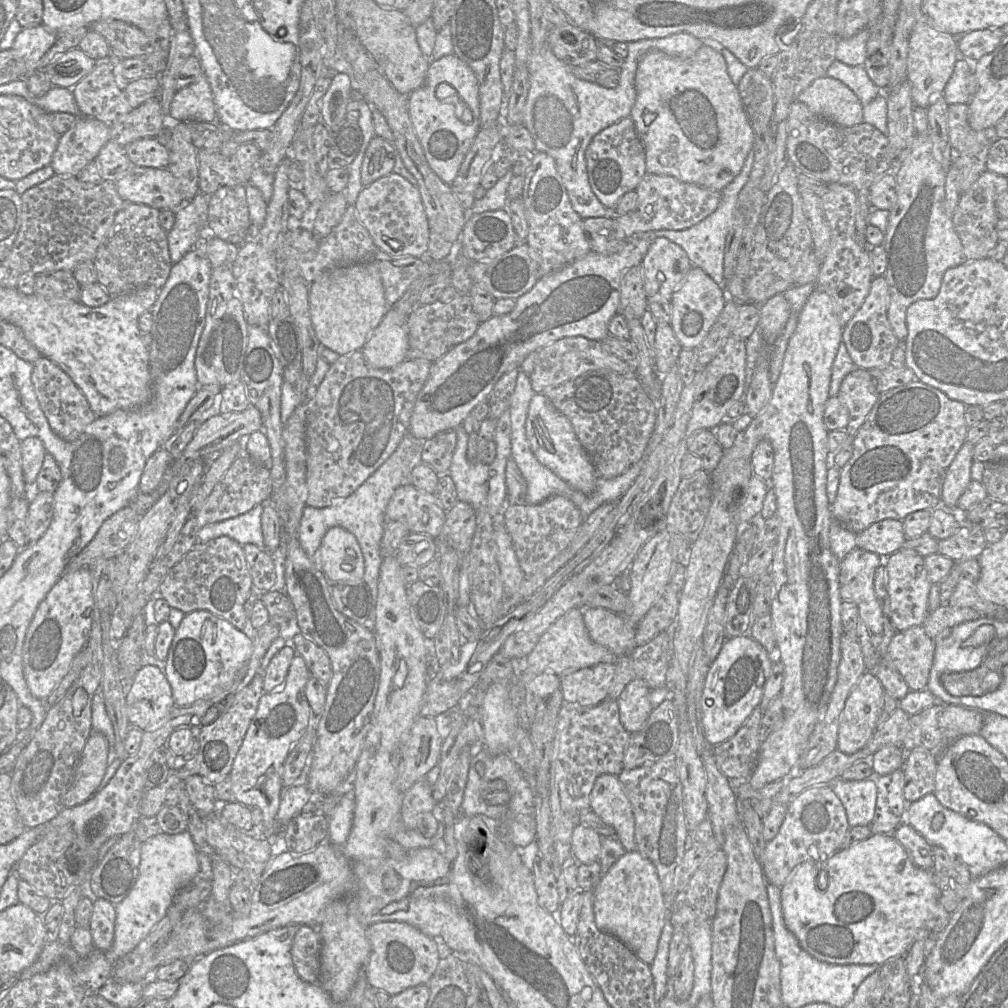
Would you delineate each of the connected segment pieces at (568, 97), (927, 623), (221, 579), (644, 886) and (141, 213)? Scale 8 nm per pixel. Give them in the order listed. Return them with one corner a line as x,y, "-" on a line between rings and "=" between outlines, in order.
687,33
673,34
673,35
664,37
664,38
641,39
641,40
637,40
637,41
627,42
628,55
624,59
623,65
619,69
619,75
620,75
619,85
614,89
608,89
608,88
604,88
604,87
600,86
597,83
593,83
593,82
578,79
572,73
571,67
566,65
561,60
559,60
553,54
553,52
549,48
548,44
543,45
543,47
541,48
539,53
532,53
532,43
531,43
531,51
530,51
530,55
529,55
529,58
528,58
528,61
527,61
527,69
528,69
528,72
529,72
529,91
528,91
528,96
527,96
524,112
523,112
522,125
527,128
527,130
530,132
530,134
533,138
534,143
535,143
535,151
544,152
544,153
548,154
549,156
551,156
555,160
557,172
559,173
559,175
560,175
560,177
563,181
563,184
564,184
565,189
567,191
567,194
569,196
571,205
572,205
574,211
582,219
586,219
586,218
590,218
590,217
604,217
604,216
608,216
608,215
611,214
612,210
607,209
599,201
599,199
597,198
597,196
594,194
594,192
591,189
591,186
590,186
590,183
589,183
589,178
588,178
588,173
587,173
587,162
586,162
586,158
585,158
585,152
586,152
586,149
587,149
588,145
590,144
590,142
592,141
592,139
594,138
595,135
597,135
599,132
601,132
605,128
607,128
607,127
615,124
616,122
620,121
621,119
624,119
624,118
630,116
632,108
633,108
633,106
635,104
635,101
636,101
636,88
635,88
636,71
637,71
639,62
641,61
643,56
645,54
647,54
648,52
650,52
650,51
659,50
659,51
662,51
662,52
666,53
667,55
685,59
685,58
689,58
689,57
693,56
703,44
704,43
703,43
702,40
692,36
691,34
687,34
=
942,604
928,614
922,626
935,643
935,641
945,639
954,626
979,619
982,616
982,613
971,608
951,607
948,604
=
220,536
206,543
195,543
192,549
168,572
159,586
157,596
163,598
171,608
178,609
185,614
195,610
206,610
227,620
242,631
248,622
244,603
252,589
252,579
243,546
227,536
=
638,850
626,851
601,877
593,889
595,923
599,930
622,941
649,966
668,919
669,908
653,863
=
130,203
116,214
92,261
97,272
97,282
109,295
118,296
148,286
161,290
167,282
173,264
167,232
159,222
160,212
145,204

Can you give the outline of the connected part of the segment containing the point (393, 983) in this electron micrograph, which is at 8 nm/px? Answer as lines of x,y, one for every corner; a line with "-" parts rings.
381,921
369,925
366,927
366,937
371,947
370,955
364,968
368,986
383,990
393,996
414,986
428,985
440,960
435,939
408,923
398,921

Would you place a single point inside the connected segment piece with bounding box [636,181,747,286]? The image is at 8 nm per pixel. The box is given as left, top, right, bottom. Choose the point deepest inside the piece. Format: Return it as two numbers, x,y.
704,242

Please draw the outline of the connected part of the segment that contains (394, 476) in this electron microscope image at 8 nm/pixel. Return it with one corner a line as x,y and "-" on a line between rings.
407,432
388,459
347,498
324,508
306,506
303,509
297,539
309,557
314,556
323,536
332,527
342,527
357,539
364,559
363,581
369,587
371,595
371,612
375,611
376,607
379,571
383,560
380,543
387,522
385,509
395,490
409,481
412,469
421,463
424,441

